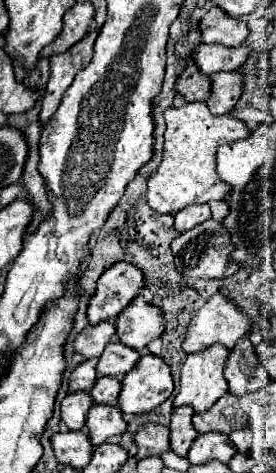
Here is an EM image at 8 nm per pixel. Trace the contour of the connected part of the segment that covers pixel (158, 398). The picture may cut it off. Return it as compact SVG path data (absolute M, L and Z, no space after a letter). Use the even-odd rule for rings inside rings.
M142 356L140 364L122 380L120 410L146 414L170 398L174 390L170 366L158 356Z

